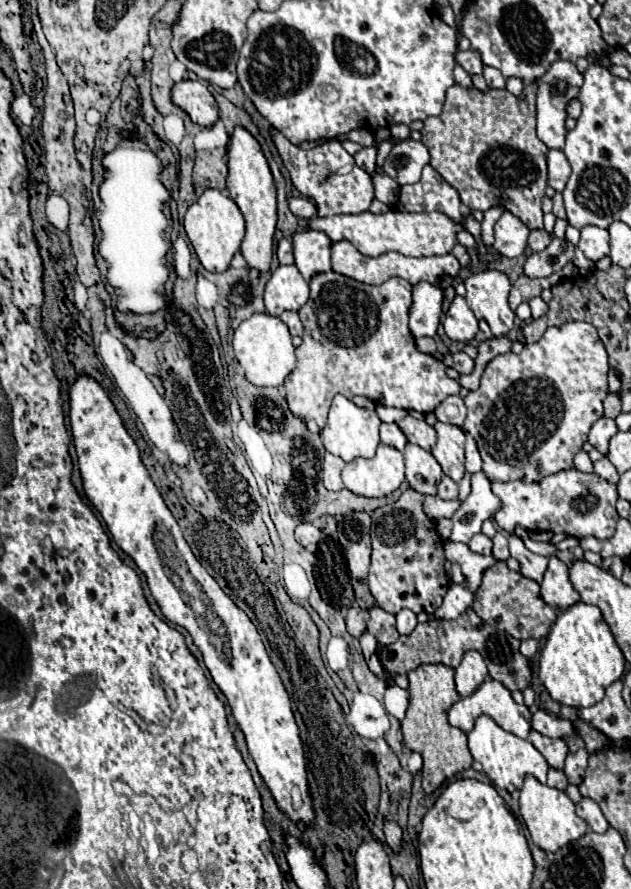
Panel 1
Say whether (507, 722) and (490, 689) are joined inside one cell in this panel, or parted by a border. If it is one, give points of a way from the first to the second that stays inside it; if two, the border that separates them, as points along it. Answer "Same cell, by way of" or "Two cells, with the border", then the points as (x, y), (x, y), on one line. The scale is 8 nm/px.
Same cell, by way of (492, 702)

